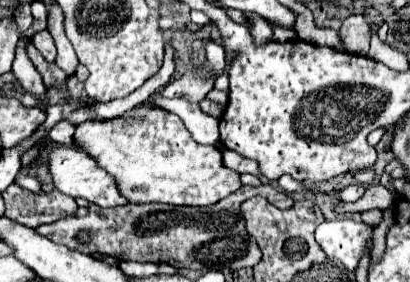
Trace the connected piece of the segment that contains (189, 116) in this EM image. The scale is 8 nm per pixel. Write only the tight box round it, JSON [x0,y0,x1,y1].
[154,94,220,146]

